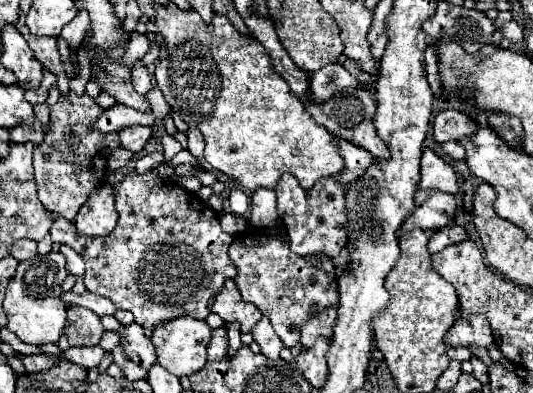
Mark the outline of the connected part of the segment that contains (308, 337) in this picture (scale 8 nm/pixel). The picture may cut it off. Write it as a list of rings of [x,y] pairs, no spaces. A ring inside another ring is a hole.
[[[329,308],[321,312],[317,318],[307,320],[305,326],[301,326],[301,344],[303,348],[309,348],[315,344],[317,338],[331,338],[333,336],[333,326],[337,322],[337,310]]]

